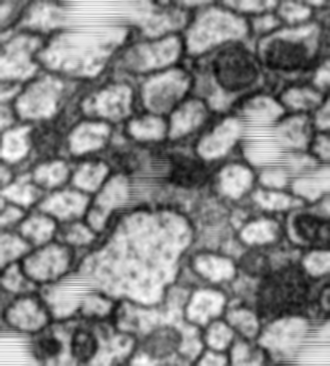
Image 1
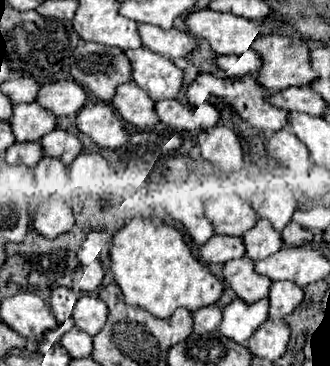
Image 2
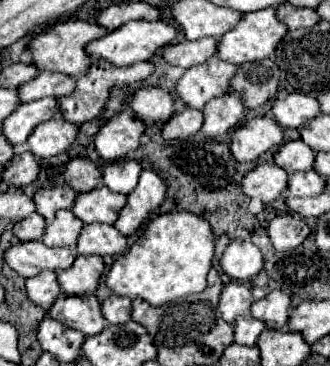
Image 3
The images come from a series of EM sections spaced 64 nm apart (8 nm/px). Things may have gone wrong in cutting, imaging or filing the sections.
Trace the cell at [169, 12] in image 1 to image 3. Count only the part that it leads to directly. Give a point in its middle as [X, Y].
[199, 18]

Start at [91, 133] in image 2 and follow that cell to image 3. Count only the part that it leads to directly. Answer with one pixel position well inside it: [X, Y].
[261, 135]

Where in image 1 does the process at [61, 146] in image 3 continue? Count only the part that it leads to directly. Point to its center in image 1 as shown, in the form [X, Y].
[15, 144]

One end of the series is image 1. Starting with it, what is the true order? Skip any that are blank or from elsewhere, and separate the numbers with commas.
1, 2, 3

